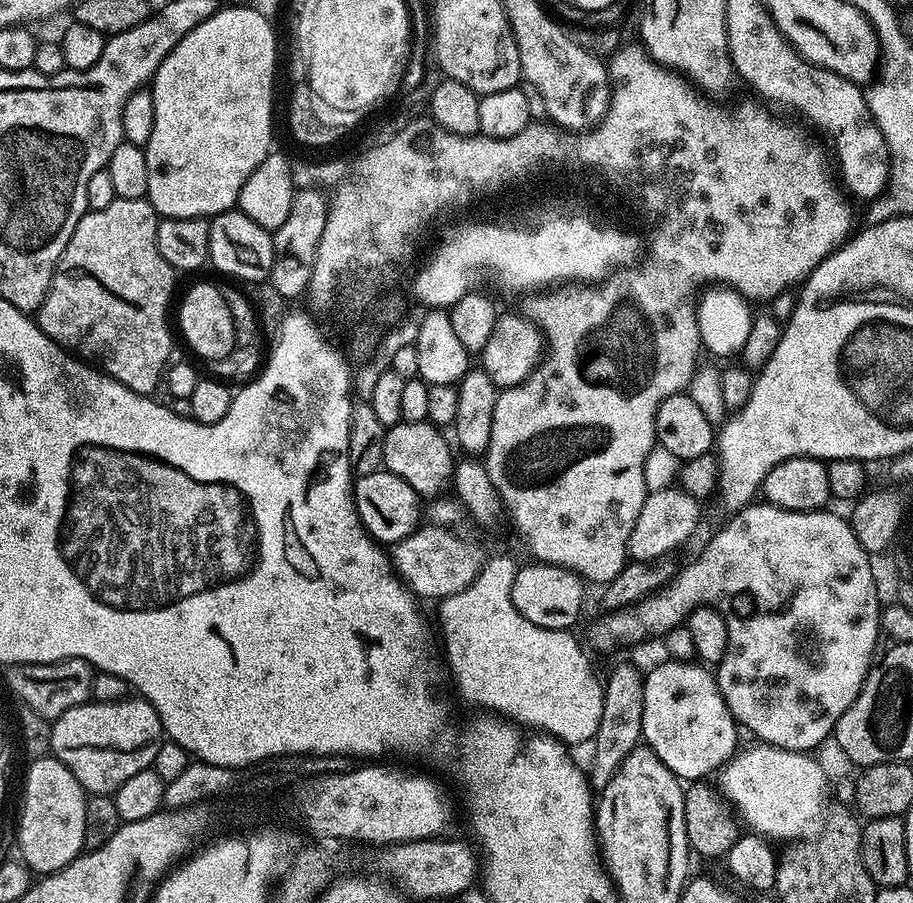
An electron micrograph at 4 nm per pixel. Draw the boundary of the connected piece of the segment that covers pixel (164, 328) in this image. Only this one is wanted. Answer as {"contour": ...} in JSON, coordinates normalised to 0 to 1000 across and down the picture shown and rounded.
{"contour":[[[129,219],[125,224],[120,224],[120,228],[116,228],[116,233],[93,235],[91,241],[85,246],[72,277],[67,281],[66,288],[61,292],[61,299],[57,303],[57,311],[53,318],[53,329],[44,336],[37,350],[39,358],[58,379],[93,401],[104,401],[114,415],[125,417],[134,427],[147,432],[153,439],[166,439],[170,435],[170,430],[176,429],[181,411],[189,398],[188,368],[184,364],[184,336],[187,334],[188,322],[193,319],[195,301],[194,298],[186,295],[186,290],[182,290],[182,286],[177,286],[177,281],[173,277],[172,247],[173,236],[161,219],[156,221],[133,221]]]}

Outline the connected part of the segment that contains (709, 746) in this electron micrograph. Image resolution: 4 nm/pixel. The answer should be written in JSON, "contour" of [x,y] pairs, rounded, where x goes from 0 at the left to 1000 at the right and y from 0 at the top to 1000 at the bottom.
{"contour":[[[728,730],[728,735],[723,735],[714,745],[705,749],[705,781],[703,782],[703,819],[709,827],[716,831],[716,835],[724,844],[727,845],[739,859],[745,860],[749,866],[767,866],[779,857],[783,850],[792,852],[794,847],[801,843],[804,834],[807,832],[806,811],[808,812],[808,803],[802,795],[802,788],[797,784],[796,777],[791,773],[789,767],[789,759],[785,757],[783,748],[770,734],[750,733],[747,731]]]}

